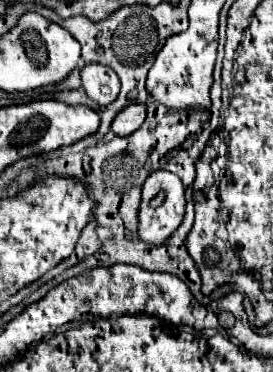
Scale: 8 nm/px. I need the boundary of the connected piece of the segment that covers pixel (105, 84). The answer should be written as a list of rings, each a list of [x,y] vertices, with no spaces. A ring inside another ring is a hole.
[[[85,64],[81,68],[81,80],[89,98],[99,102],[101,108],[109,106],[117,98],[121,88],[119,76],[103,64]]]

